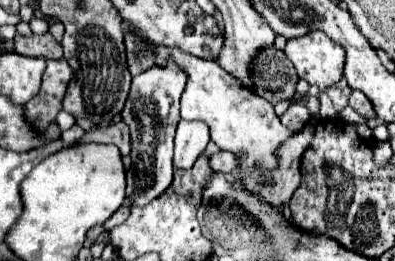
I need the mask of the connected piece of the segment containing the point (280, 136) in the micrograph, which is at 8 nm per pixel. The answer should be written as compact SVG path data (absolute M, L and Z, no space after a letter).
M154 45L156 65L162 65L166 57L172 55L174 61L186 71L188 83L182 95L182 117L194 117L210 127L210 139L222 149L238 155L238 185L244 187L242 173L264 173L278 167L276 151L292 135L292 131L282 125L274 107L258 97L254 91L242 87L228 71L224 71L216 61L198 59L180 49L170 49L164 45Z

